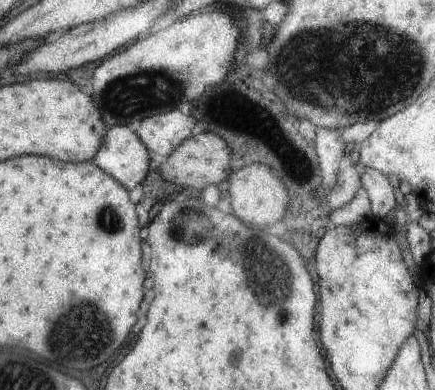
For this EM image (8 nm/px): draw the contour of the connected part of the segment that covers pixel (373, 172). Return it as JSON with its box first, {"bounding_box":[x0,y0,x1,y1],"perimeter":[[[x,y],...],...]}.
{"bounding_box":[361,168,397,219],"perimeter":[[[365,168],[361,173],[361,184],[369,195],[372,215],[384,219],[390,211],[394,210],[397,202],[394,187],[390,184],[387,175],[374,168]]]}

